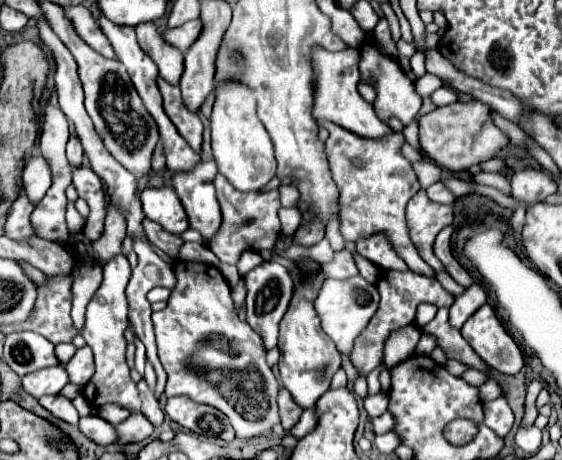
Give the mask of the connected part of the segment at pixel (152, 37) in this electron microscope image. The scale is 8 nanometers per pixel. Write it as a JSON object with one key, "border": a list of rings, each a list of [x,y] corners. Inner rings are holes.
{"border":[[[146,22],[146,24],[140,24],[136,26],[136,36],[138,36],[138,44],[140,48],[154,60],[154,64],[158,66],[160,70],[160,76],[172,84],[172,86],[178,86],[180,84],[180,76],[182,76],[182,62],[184,62],[184,54],[166,44],[160,34],[158,34],[158,28],[152,24],[152,22]]]}

